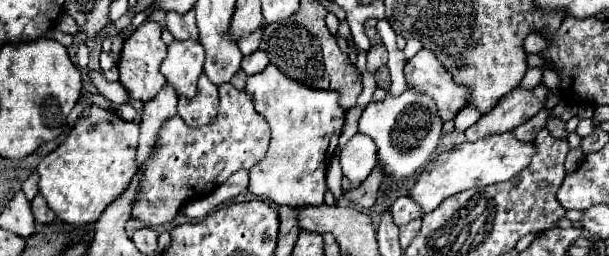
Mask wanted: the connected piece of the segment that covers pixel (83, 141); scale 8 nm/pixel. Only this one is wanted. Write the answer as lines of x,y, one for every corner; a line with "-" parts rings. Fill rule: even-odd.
91,105
89,115
81,117
71,129
65,141
45,155
37,167
39,173
39,195
49,203
49,207
55,211
55,215
75,227
83,227
87,223
93,223
101,217
105,207
127,189
131,177
137,171
135,163
135,149
137,149
137,137
139,137
139,125
133,121
123,121
113,111
105,111
103,107

